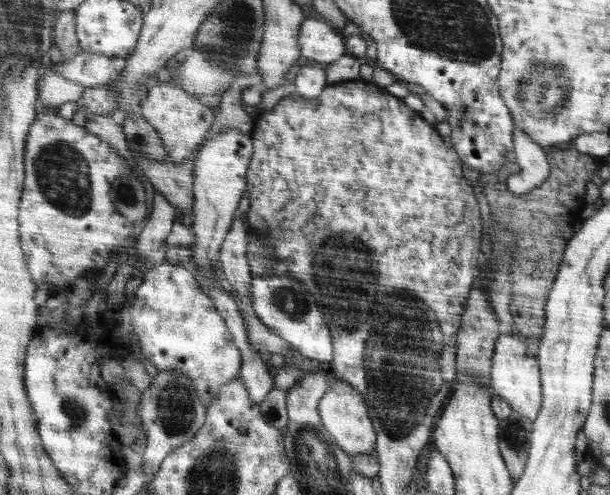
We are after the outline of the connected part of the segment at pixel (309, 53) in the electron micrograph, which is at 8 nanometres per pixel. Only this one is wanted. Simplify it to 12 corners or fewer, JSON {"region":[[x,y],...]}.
{"region":[[318,17],[306,18],[300,55],[329,64],[344,56],[342,37]]}

